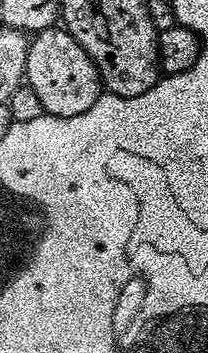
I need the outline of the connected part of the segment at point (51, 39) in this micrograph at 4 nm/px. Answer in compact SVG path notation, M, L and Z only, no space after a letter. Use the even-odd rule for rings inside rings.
M59 25L34 32L33 38L28 42L25 83L33 89L33 93L37 93L44 112L57 117L77 117L77 113L85 113L85 109L89 109L89 105L93 105L93 101L97 101L101 94L101 80L94 61L89 57L89 53L85 53L82 45Z

